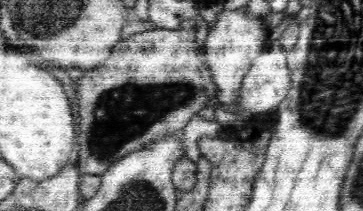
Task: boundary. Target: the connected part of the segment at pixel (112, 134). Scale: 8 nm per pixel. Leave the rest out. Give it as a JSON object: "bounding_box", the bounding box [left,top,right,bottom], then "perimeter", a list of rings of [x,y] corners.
{"bounding_box":[74,24,217,175],"perimeter":[[[189,24],[181,27],[178,31],[170,31],[169,29],[158,29],[147,30],[141,33],[131,35],[128,39],[121,40],[110,52],[110,57],[103,62],[102,65],[92,69],[84,69],[82,77],[74,81],[76,83],[76,97],[80,101],[78,105],[78,113],[80,123],[78,129],[79,134],[76,135],[77,143],[79,144],[79,160],[77,161],[77,168],[80,174],[92,174],[102,175],[106,169],[110,169],[116,161],[120,161],[122,157],[130,155],[132,151],[136,151],[144,145],[150,145],[152,141],[156,139],[162,139],[162,137],[168,137],[179,133],[183,127],[192,119],[192,117],[198,115],[198,111],[203,107],[207,107],[206,102],[210,98],[217,98],[217,87],[214,85],[212,74],[209,72],[206,57],[203,53],[199,53],[199,47],[196,44],[196,27]]]}

